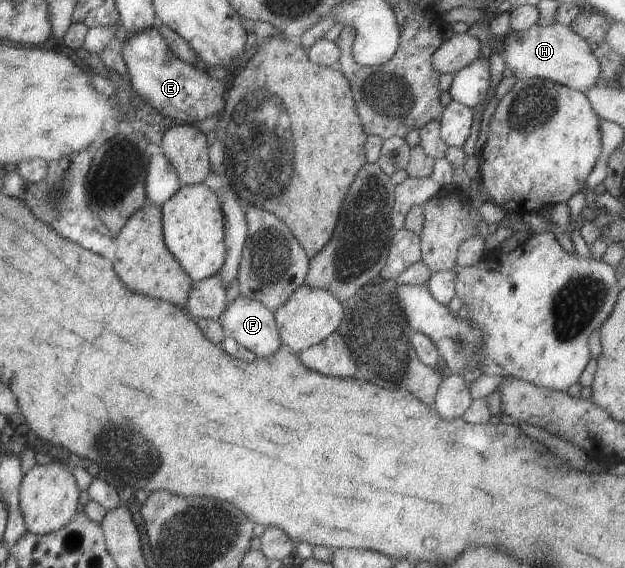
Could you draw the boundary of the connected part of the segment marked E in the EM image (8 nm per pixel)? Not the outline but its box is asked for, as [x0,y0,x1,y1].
[116,22,228,125]

